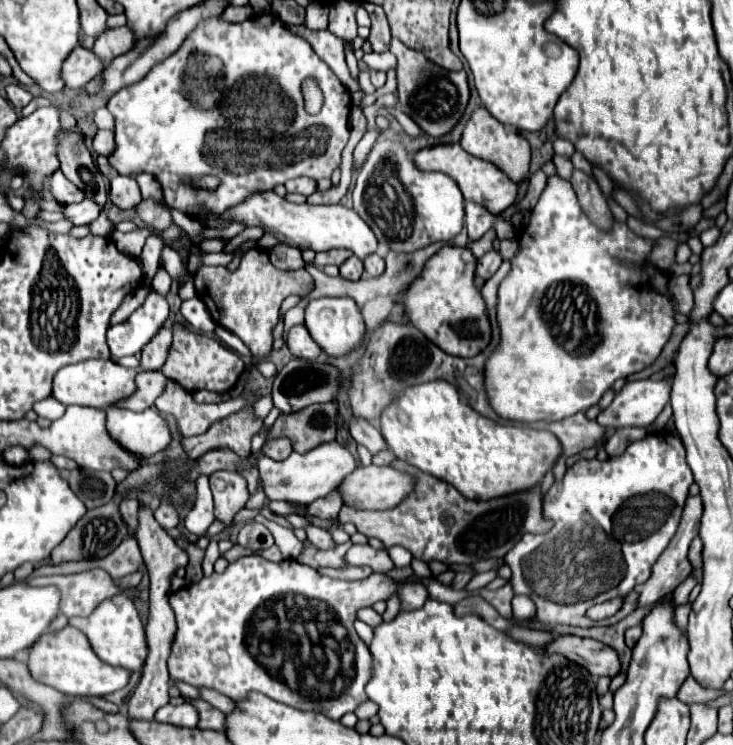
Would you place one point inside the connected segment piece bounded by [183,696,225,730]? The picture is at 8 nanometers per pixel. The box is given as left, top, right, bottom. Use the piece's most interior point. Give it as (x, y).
(209, 717)

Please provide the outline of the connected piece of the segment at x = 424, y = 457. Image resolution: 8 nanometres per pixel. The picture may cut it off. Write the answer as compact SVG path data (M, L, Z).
M433 380L419 386L407 388L381 416L381 434L389 444L389 450L417 466L419 470L449 482L469 500L493 500L509 496L513 492L535 488L543 476L555 466L557 458L563 452L561 442L547 430L533 430L521 426L503 426L489 418L477 414L447 380Z

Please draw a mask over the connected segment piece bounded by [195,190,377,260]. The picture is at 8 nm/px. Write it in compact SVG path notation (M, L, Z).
M273 190L253 192L235 208L227 208L223 214L213 214L205 208L199 210L195 216L207 228L227 228L233 222L241 222L245 228L259 226L265 234L275 236L281 244L295 246L299 250L313 248L315 252L325 252L333 248L349 248L361 260L377 250L377 238L373 236L371 228L361 220L361 216L341 204L335 206L313 206L313 204L291 204L283 196L277 196Z

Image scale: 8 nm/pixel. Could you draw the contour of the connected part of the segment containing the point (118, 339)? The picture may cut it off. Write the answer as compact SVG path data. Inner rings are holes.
M145 278L143 286L147 288L147 298L125 322L111 326L107 332L107 344L111 358L135 356L141 348L157 334L157 328L167 320L167 298L157 294L151 286L151 280Z

